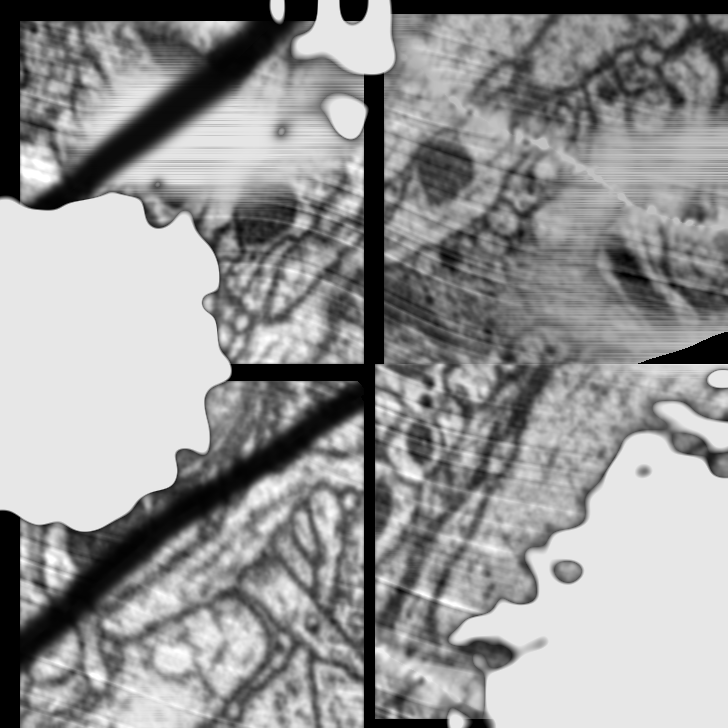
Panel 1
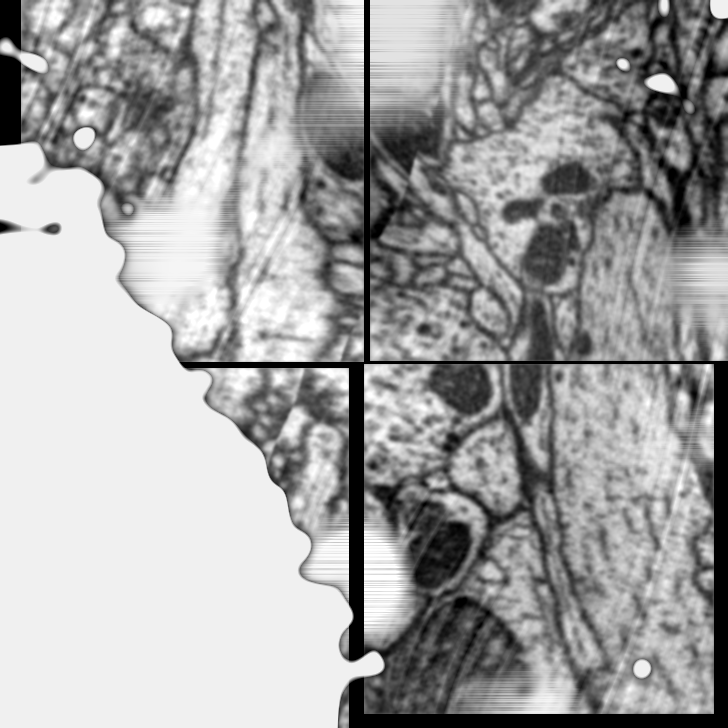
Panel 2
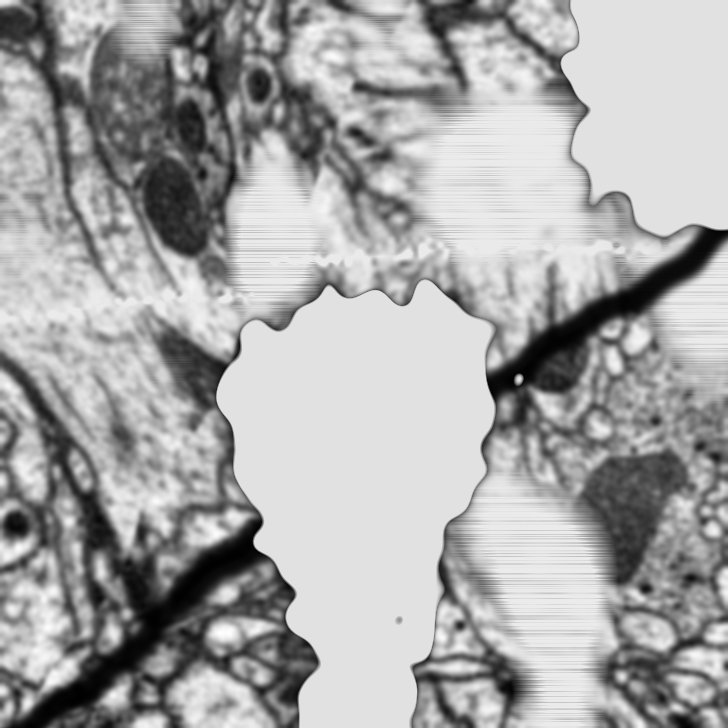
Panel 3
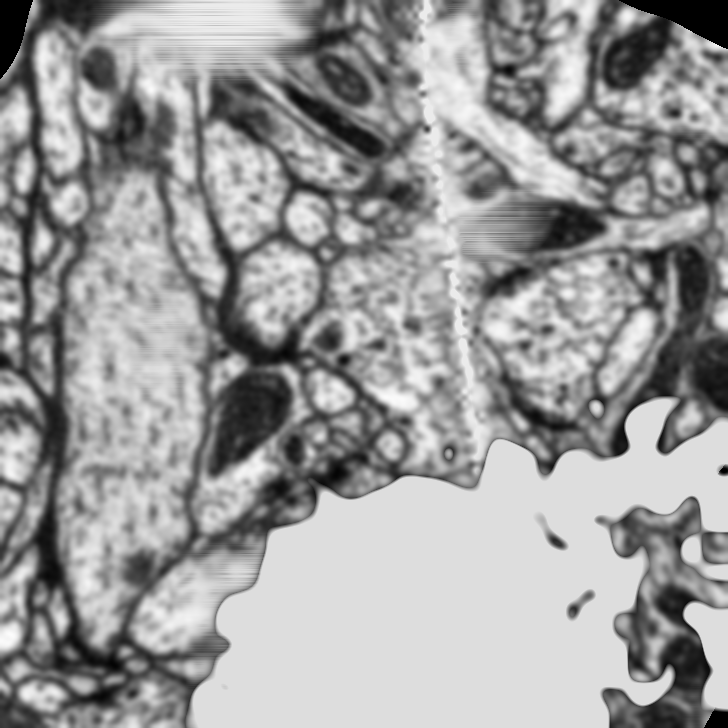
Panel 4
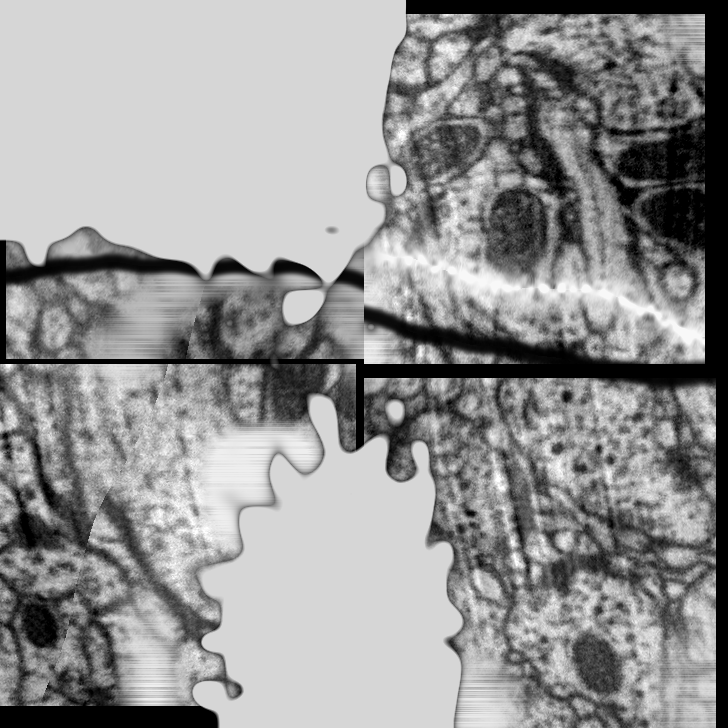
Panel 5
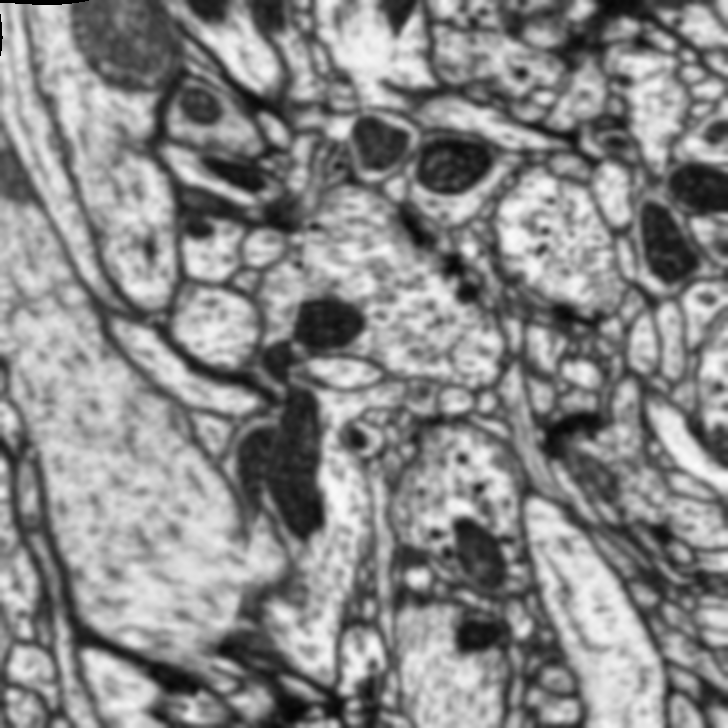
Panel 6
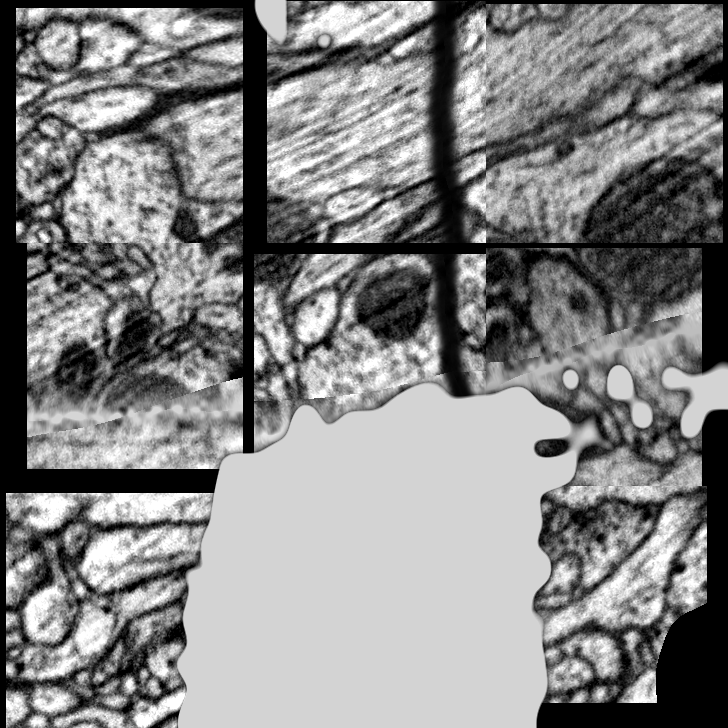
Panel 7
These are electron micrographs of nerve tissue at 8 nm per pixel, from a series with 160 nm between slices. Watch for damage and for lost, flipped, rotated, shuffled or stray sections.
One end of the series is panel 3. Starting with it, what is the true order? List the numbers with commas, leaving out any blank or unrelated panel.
3, 1, 2, 7, 6, 4, 5

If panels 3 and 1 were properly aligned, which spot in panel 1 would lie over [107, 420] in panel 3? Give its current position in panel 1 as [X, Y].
[552, 464]

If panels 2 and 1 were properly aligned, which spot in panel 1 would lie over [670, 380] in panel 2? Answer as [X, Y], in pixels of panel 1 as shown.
[509, 468]

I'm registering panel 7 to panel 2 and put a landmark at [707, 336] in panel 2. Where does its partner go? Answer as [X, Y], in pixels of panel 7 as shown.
[386, 27]

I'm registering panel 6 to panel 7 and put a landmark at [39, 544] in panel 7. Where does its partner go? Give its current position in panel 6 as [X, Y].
[660, 643]

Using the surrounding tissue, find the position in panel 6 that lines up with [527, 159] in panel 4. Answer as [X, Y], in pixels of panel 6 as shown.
[396, 93]

